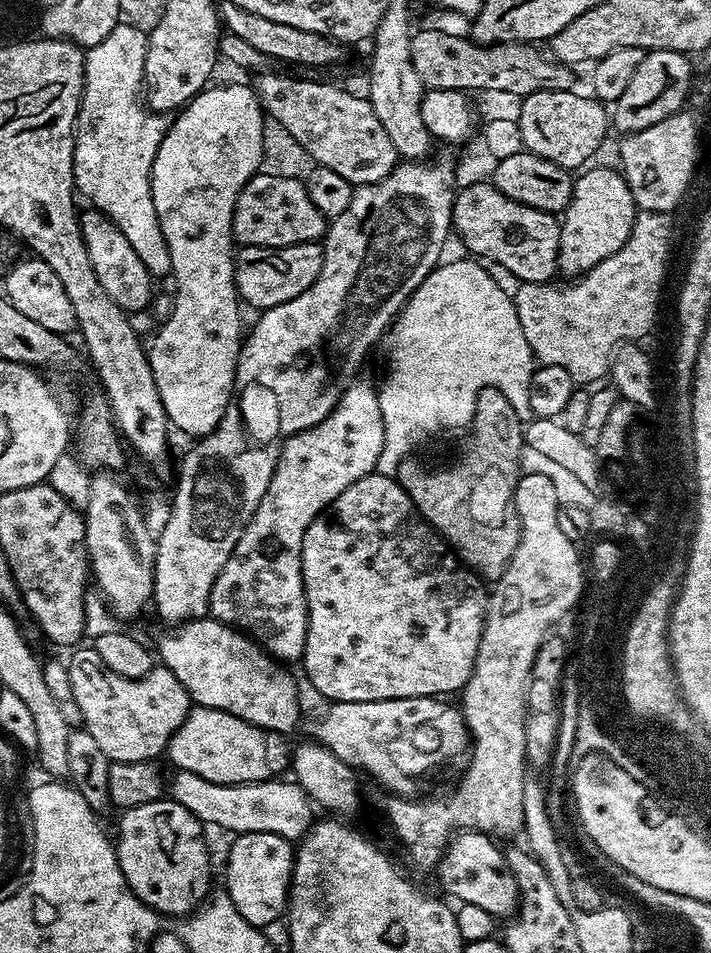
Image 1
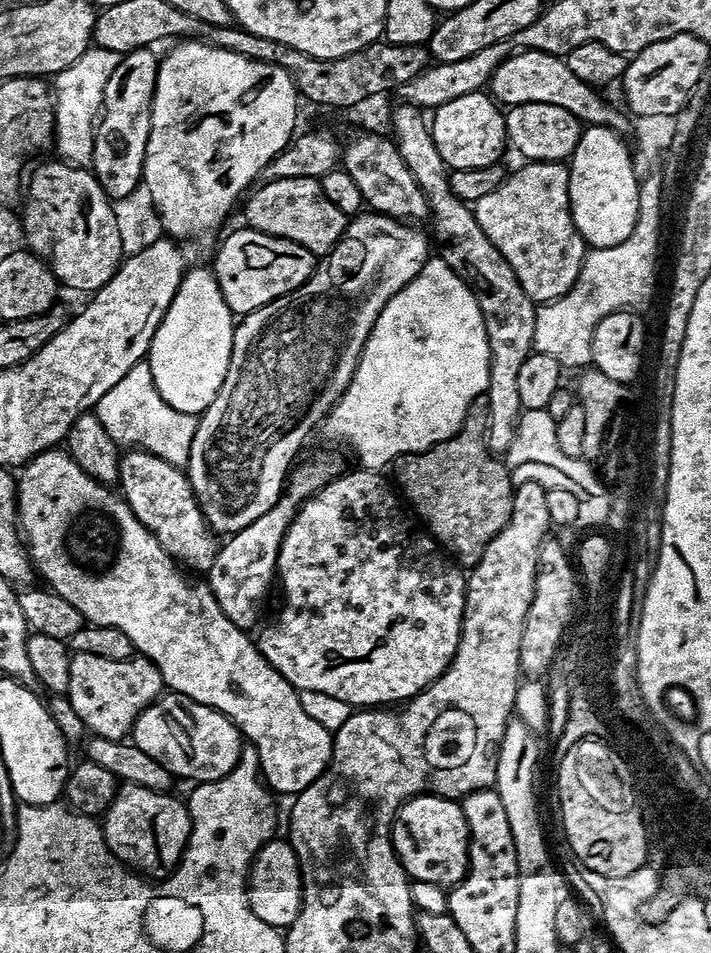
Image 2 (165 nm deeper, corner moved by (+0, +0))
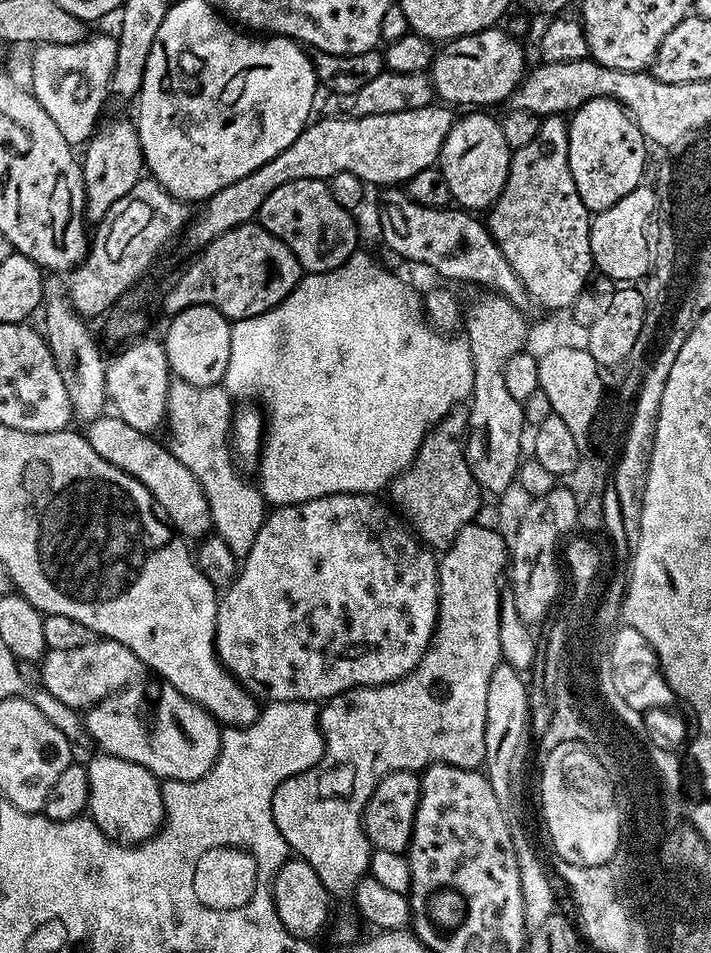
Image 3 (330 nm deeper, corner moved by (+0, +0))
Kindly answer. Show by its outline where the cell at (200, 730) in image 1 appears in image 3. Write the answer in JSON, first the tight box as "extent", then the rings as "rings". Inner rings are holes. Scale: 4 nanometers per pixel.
{"extent":[82,678,221,781],"rings":[[[159,678],[141,679],[130,684],[114,696],[107,696],[102,702],[83,713],[82,719],[90,740],[97,744],[101,753],[117,756],[126,762],[138,762],[146,766],[161,781],[197,780],[202,778],[214,766],[220,757],[221,725],[209,712],[176,689],[173,684]]]}

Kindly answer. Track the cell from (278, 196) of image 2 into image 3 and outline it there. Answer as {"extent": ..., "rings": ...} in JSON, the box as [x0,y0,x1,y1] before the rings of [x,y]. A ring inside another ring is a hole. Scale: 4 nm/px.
{"extent":[258,180,358,273],"rings":[[[295,180],[278,186],[274,194],[262,202],[258,223],[278,238],[298,258],[305,273],[329,272],[342,266],[358,250],[353,213],[334,202],[323,180]]]}

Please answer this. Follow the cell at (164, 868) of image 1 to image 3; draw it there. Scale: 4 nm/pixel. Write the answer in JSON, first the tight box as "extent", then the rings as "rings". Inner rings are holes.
{"extent":[87,754,166,846],"rings":[[[96,754],[92,761],[87,761],[88,799],[87,815],[106,834],[108,840],[117,840],[125,846],[135,846],[144,840],[156,835],[164,826],[166,815],[166,797],[161,781],[146,766],[138,766],[138,762],[126,762],[117,756],[107,754]]]}

